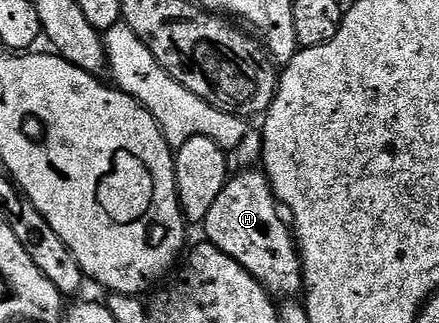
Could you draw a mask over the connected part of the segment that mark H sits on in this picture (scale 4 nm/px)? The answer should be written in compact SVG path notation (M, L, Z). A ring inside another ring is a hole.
M243 169L238 173L240 175L232 174L228 178L217 201L213 201L205 221L201 224L201 231L207 234L204 235L206 242L221 249L221 253L233 257L233 261L237 261L237 265L244 267L267 290L268 295L279 301L294 300L298 296L295 294L303 291L303 264L295 246L292 228L281 210L279 200L273 193L271 182L267 180L262 170Z

